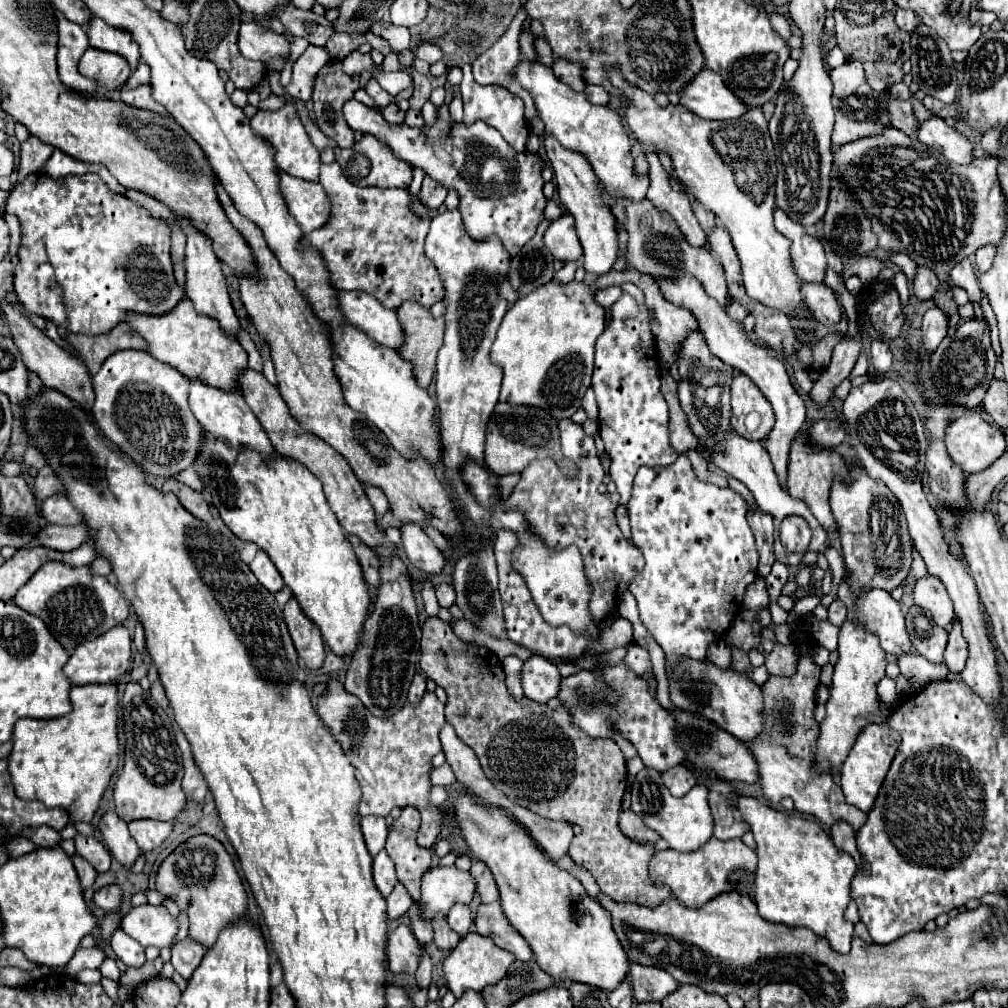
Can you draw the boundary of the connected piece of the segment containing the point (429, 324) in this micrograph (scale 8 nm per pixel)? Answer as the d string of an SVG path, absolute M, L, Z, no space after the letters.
M405 301L405 315L399 317L405 333L405 345L395 349L405 361L413 365L413 375L419 387L427 389L435 373L437 351L443 343L443 317L435 319L419 303Z

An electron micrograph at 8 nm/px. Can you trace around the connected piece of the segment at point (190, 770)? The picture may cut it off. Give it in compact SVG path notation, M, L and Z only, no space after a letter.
M177 731L177 743L183 751L183 767L185 767L185 775L183 775L183 791L187 795L187 801L197 801L201 803L207 795L207 785L205 785L205 779L203 775L199 773L195 761L193 761L193 755L191 755L191 749L189 749L189 743L187 739L183 737L181 731Z

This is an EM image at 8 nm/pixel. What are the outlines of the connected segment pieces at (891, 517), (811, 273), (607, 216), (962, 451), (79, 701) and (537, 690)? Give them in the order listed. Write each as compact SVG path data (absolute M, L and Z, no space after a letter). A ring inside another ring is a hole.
M857 469L851 471L851 479L853 483L849 489L835 483L831 491L831 511L841 533L839 539L843 545L849 585L857 587L857 591L867 587L891 591L907 577L913 559L905 517L895 495L885 485ZM873 531L881 531L881 539L875 539Z
M775 209L775 229L793 241L791 263L801 281L823 281L827 259L819 239L805 233L799 223L793 223L785 211Z
M545 139L545 151L549 157L549 163L553 167L557 187L559 187L559 199L567 207L567 211L575 217L575 227L579 241L583 245L583 267L591 275L605 275L613 269L617 261L617 227L615 227L615 217L609 213L609 207L601 203L601 193L599 193L599 179L593 173L591 165L583 155L577 155L573 151L567 151L561 147L555 139Z
M963 415L945 429L945 447L953 463L957 463L969 475L969 473L977 473L993 465L997 457L1005 453L1007 441L1005 441L1005 433L999 427L987 423L979 415Z
M105 683L103 687L73 687L71 689L73 711L61 719L19 719L13 727L13 749L7 757L9 773L13 779L13 787L17 797L21 799L39 799L47 807L61 807L69 813L71 821L91 823L103 791L109 785L113 771L117 769L117 685Z
M533 655L523 663L521 685L523 685L527 699L545 703L545 701L557 697L559 681L561 681L561 675L553 661Z

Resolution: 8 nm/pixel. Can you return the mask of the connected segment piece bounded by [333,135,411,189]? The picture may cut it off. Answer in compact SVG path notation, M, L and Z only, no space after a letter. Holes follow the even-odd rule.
M363 135L363 139L357 141L351 149L335 147L333 151L335 151L335 159L341 165L345 177L359 187L377 185L381 189L407 189L411 183L411 165L401 159L395 159L393 153L389 151L389 147L385 147L373 135ZM355 153L365 155L371 161L369 175L363 179L355 179L347 171L347 163Z

